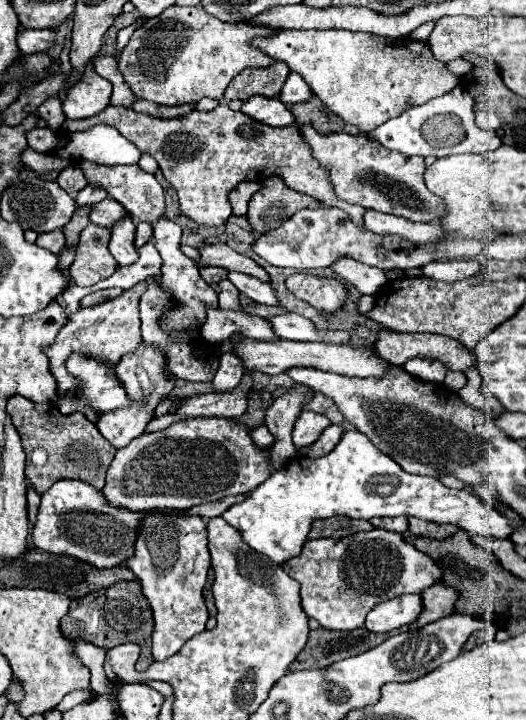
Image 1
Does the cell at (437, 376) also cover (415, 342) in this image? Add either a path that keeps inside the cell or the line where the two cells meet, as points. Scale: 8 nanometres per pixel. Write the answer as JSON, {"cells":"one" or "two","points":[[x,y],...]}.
{"cells":"two","points":[[403,366],[409,359],[412,359],[413,357],[423,356],[438,359],[439,361],[441,361],[441,363],[444,363],[450,370]]}

